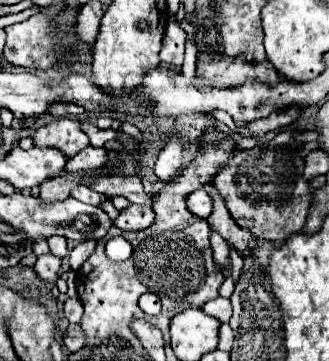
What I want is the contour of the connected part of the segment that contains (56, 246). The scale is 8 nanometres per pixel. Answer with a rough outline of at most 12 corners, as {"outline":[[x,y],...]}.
{"outline":[[51,235],[49,249],[57,257],[67,255],[65,239]]}

